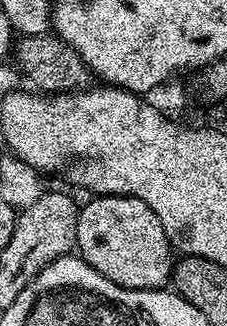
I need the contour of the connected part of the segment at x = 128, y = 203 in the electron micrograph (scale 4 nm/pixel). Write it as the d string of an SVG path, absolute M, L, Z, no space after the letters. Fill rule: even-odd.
M100 195L89 200L91 203L82 203L78 213L78 224L76 225L76 251L81 258L86 260L88 265L92 265L92 269L96 269L104 277L108 277L108 281L112 281L116 285L120 285L124 289L132 289L133 291L157 291L165 288L172 279L172 248L168 237L164 233L164 225L160 225L160 217L156 217L156 213L152 213L152 209L148 209L148 205L144 205L144 201L133 199L127 195Z

